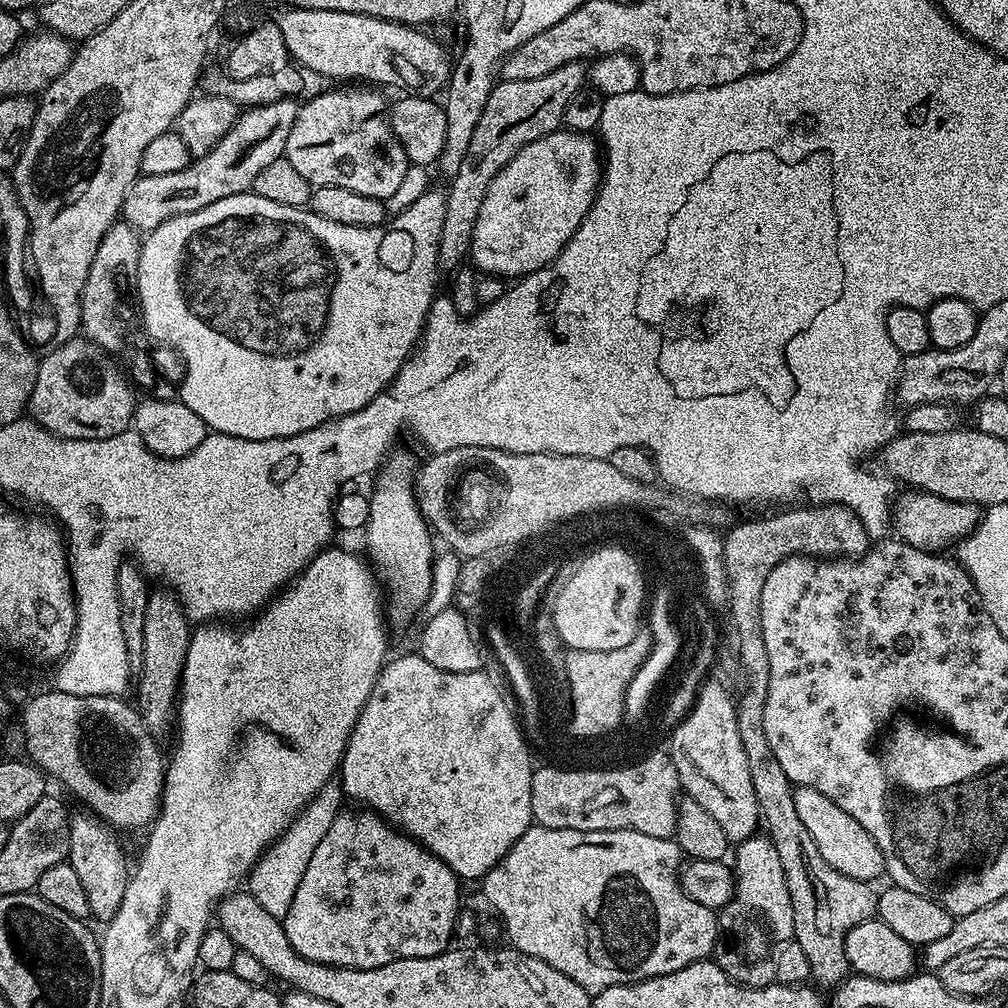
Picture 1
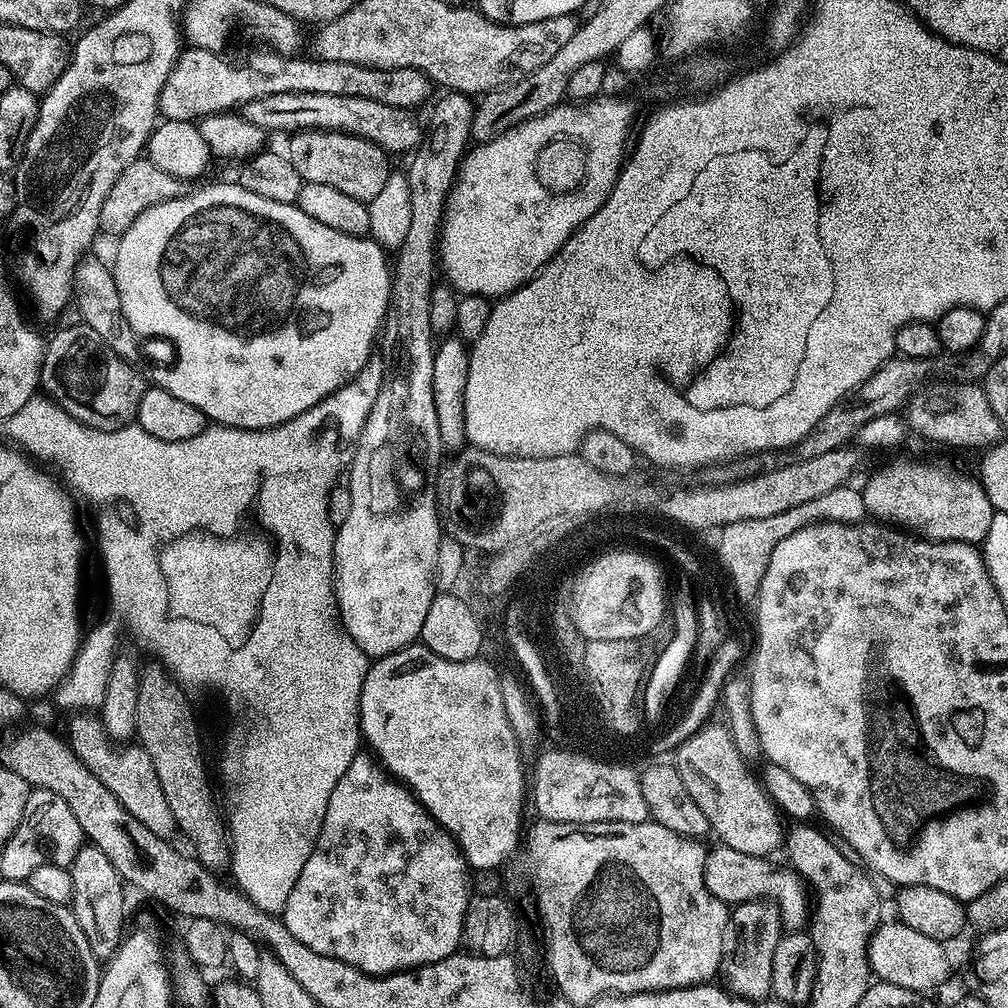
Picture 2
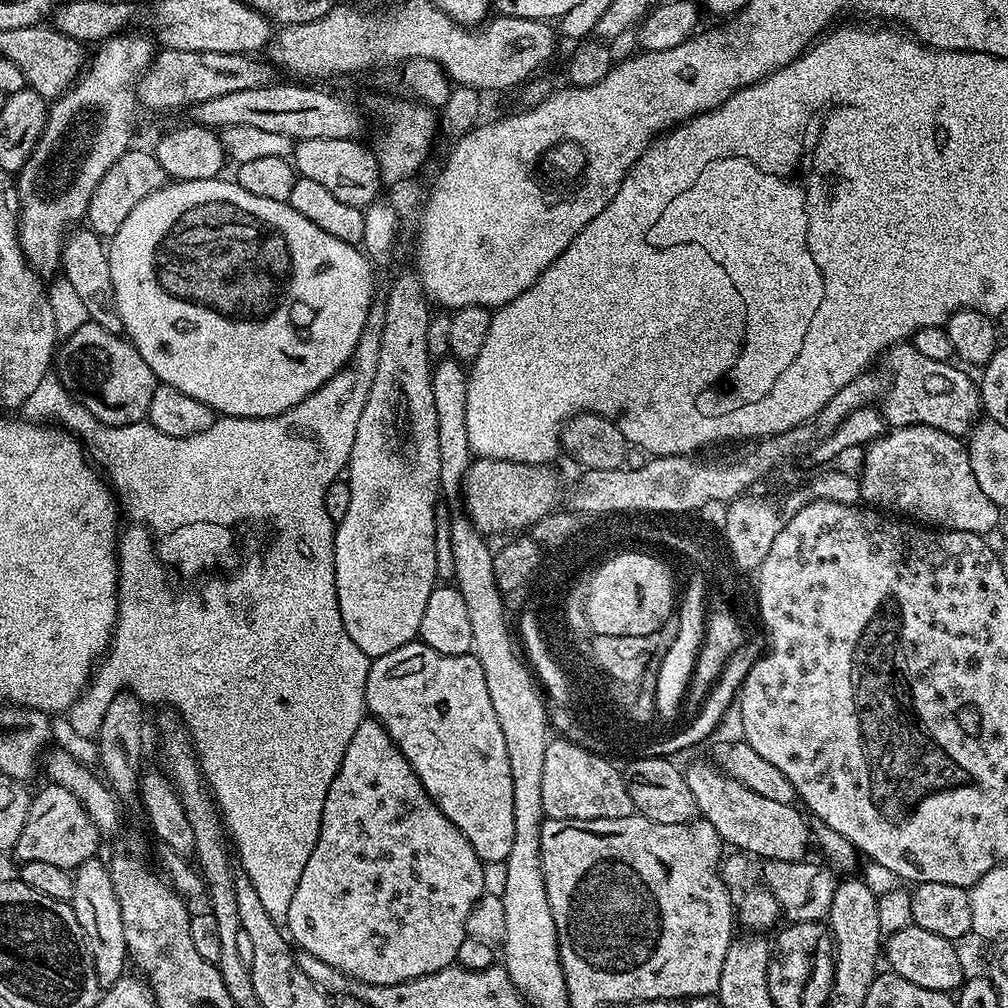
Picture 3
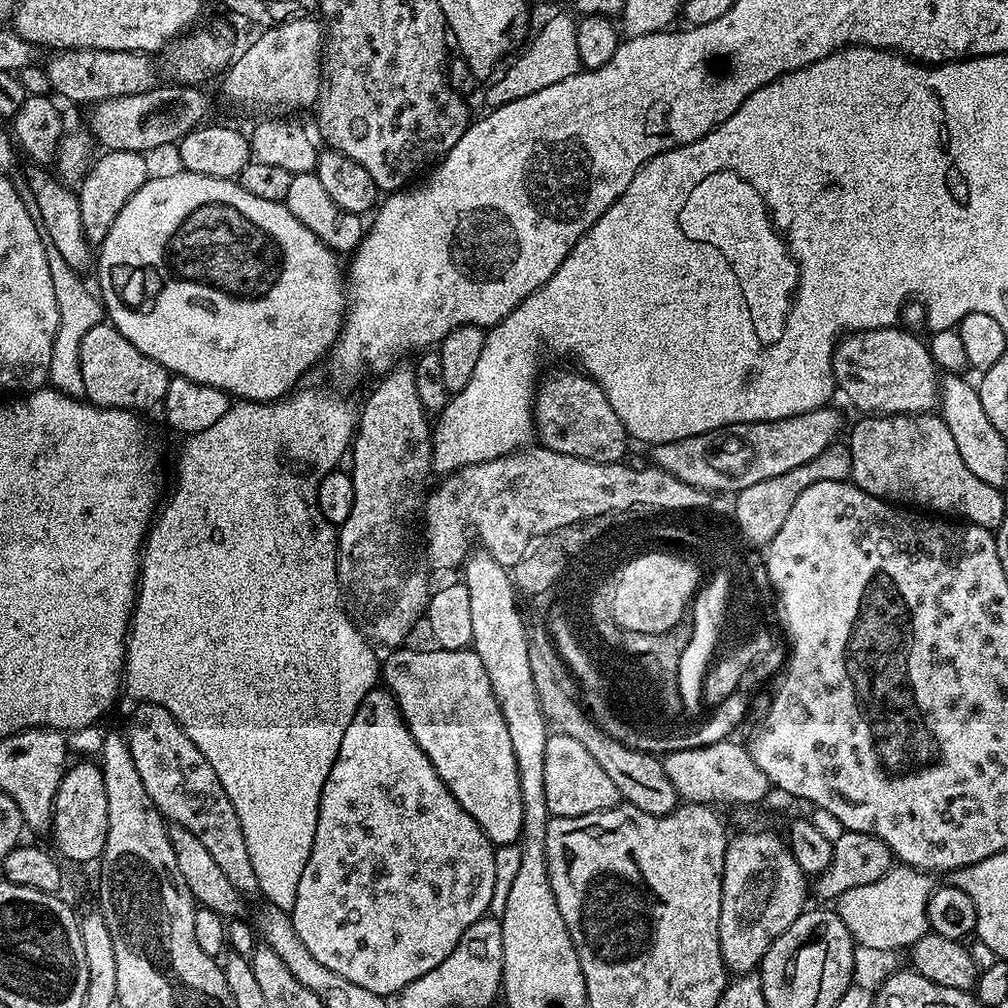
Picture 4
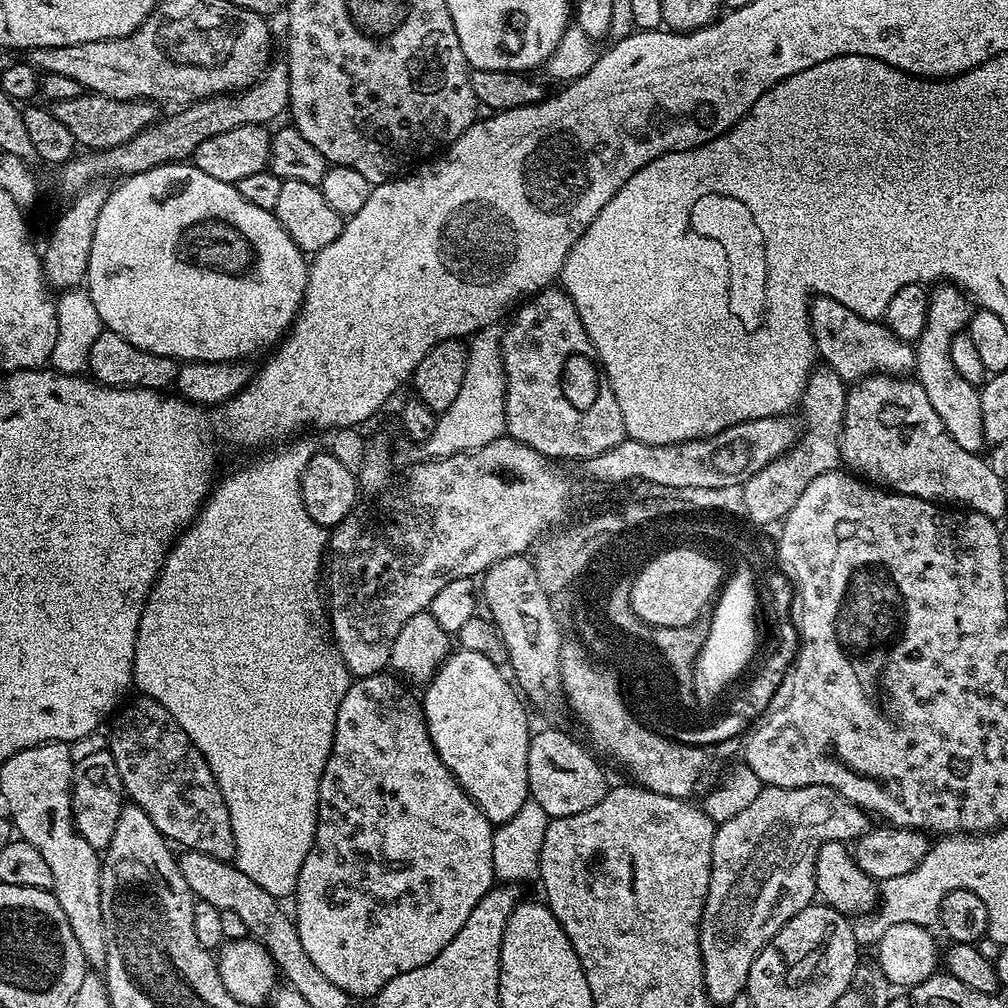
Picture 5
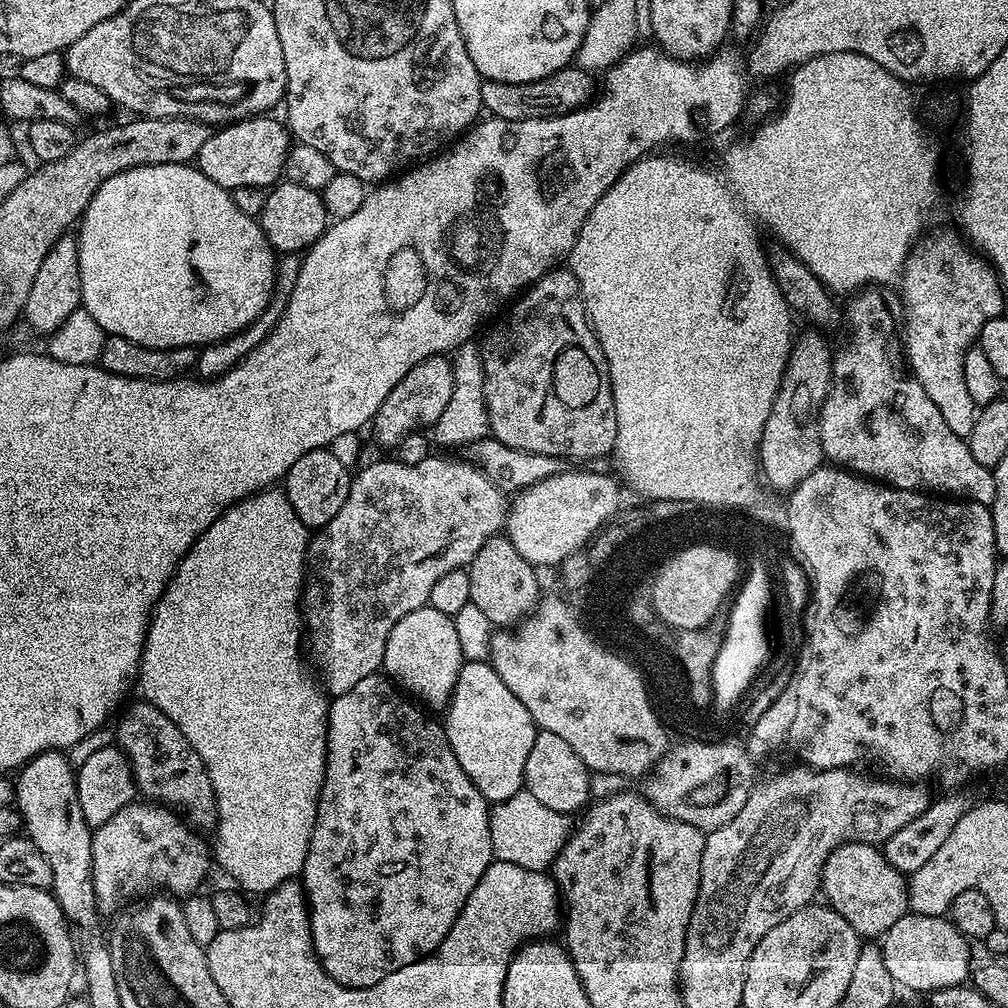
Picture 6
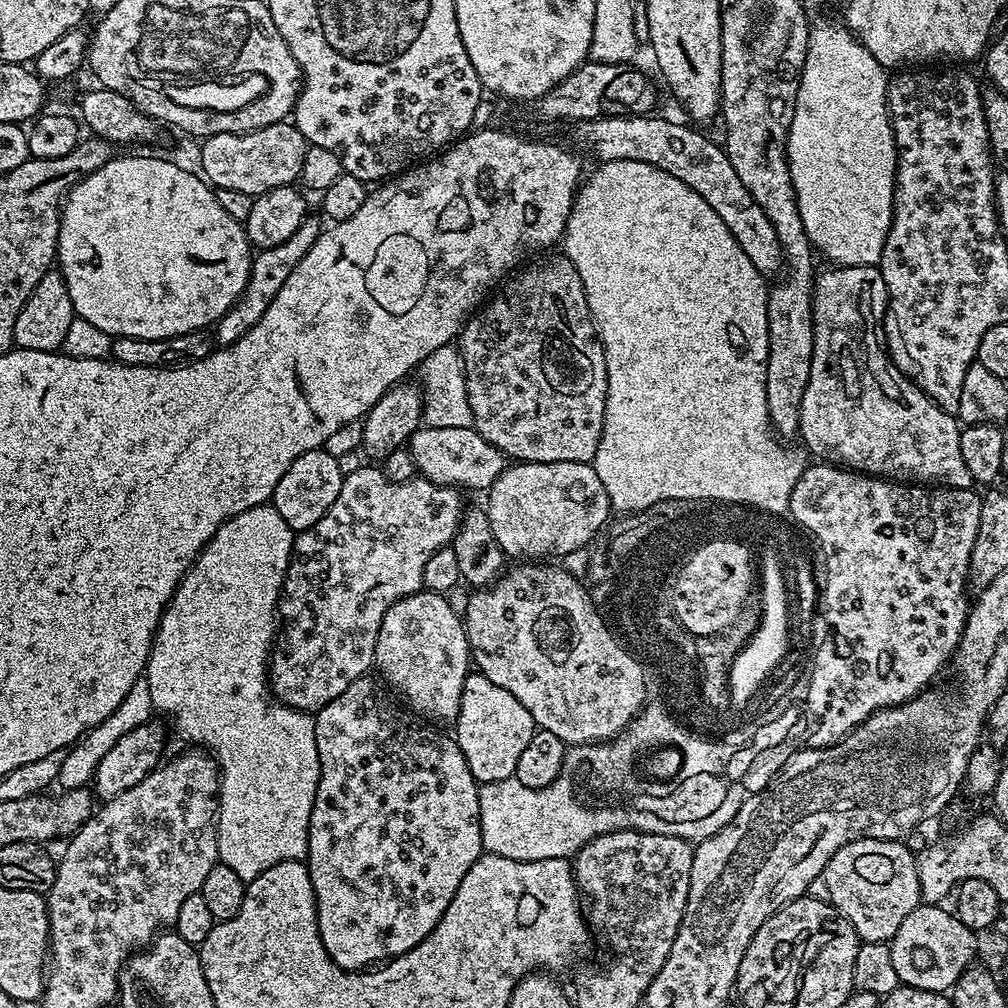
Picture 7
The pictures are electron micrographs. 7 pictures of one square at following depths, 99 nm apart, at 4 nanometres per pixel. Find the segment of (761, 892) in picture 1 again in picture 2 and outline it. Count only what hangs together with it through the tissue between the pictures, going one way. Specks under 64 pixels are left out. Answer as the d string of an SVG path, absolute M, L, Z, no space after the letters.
M765 898L763 900L747 900L745 904L737 904L731 909L730 924L736 927L736 945L731 945L730 951L722 961L723 983L727 991L733 996L740 996L743 1000L767 1000L772 996L772 971L774 970L774 950L778 946L782 935L780 912L775 904Z

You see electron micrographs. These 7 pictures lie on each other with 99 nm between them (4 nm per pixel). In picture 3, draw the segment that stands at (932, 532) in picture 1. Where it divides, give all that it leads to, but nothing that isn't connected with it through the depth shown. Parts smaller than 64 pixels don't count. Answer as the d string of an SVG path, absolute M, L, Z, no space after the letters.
M921 424L892 428L867 445L862 455L864 455L864 469L858 472L858 479L860 499L865 505L888 514L911 518L921 525L931 526L936 530L969 532L979 536L994 531L996 523L1002 516L1000 507L990 502L986 494L982 494L982 486L978 486L978 478L974 478L974 470L970 470L970 458L965 441L954 434L946 434L946 430Z

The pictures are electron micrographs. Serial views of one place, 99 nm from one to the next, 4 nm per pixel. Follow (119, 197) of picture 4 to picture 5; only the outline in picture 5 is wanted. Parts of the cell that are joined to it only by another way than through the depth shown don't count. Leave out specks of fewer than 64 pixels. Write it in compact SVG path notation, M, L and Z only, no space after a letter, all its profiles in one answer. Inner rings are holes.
M104 182L89 183L87 188L75 193L68 204L68 209L56 220L56 229L48 236L48 245L42 248L44 279L52 290L79 288L85 283L90 266L90 246L94 243L94 226L102 206L106 206L109 185ZM56 288L56 289L55 289Z

